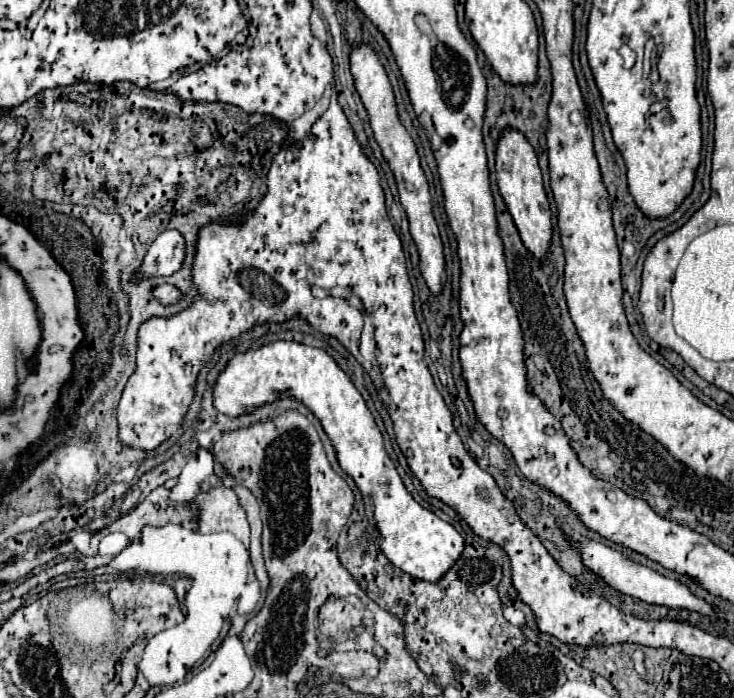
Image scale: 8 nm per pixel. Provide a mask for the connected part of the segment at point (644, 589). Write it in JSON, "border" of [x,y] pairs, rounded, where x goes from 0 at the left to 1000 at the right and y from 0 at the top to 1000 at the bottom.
{"border":[[[778,771],[778,779],[792,791],[792,799],[794,799],[800,814],[805,814],[816,828],[822,828],[832,842],[838,842],[838,845],[843,845],[854,854],[871,857],[871,860],[884,862],[884,865],[903,865],[903,868],[911,868],[911,871],[936,871],[936,874],[947,874],[947,877],[955,877],[955,880],[963,880],[963,883],[971,880],[969,868],[960,860],[941,851],[939,842],[931,840],[928,834],[922,834],[917,828],[906,828],[906,825],[895,822],[892,817],[887,817],[881,811],[865,808],[857,799],[851,799],[846,791],[832,788],[830,782],[824,782],[819,777],[808,777],[808,774],[797,777],[797,774],[781,774]]]}

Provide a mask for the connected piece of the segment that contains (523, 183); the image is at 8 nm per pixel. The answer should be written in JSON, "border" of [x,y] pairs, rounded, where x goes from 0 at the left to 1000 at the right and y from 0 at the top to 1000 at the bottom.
{"border":[[[702,183],[683,186],[677,215],[674,215],[674,246],[677,246],[680,275],[707,327],[713,350],[729,364],[729,370],[743,372],[751,350],[751,301],[740,269],[740,255],[737,255],[729,215],[707,186]]]}

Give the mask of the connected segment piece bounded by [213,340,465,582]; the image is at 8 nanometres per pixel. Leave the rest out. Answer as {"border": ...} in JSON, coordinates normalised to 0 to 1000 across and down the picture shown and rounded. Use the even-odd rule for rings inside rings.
{"border":[[[380,487],[334,507],[323,507],[296,542],[290,579],[307,596],[323,599],[388,567],[405,570],[437,605],[456,642],[465,673],[484,688],[497,719],[497,734],[505,734],[505,742],[511,745],[522,771],[516,782],[527,802],[563,828],[595,834],[628,797],[634,777],[614,751],[587,731],[579,731],[554,705],[538,665],[525,648],[522,625],[495,567],[443,501]]]}

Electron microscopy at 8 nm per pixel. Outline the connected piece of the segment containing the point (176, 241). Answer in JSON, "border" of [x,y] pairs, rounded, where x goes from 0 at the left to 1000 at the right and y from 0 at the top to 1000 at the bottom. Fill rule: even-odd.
{"border":[[[225,330],[206,350],[187,398],[233,395],[247,387],[252,370],[252,341],[244,330]]]}

